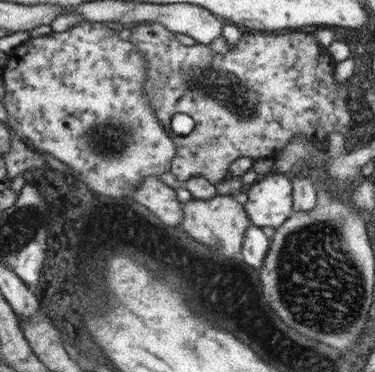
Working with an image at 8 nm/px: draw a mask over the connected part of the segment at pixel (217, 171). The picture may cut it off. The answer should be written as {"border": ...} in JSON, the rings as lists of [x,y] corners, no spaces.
{"border":[[[159,23],[136,26],[130,30],[130,34],[129,42],[133,42],[142,57],[147,58],[147,72],[150,58],[151,72],[157,74],[155,84],[149,88],[151,110],[155,110],[163,122],[167,122],[167,116],[171,118],[177,112],[193,119],[193,128],[187,135],[175,135],[174,146],[179,146],[179,154],[174,154],[175,166],[171,166],[170,172],[179,181],[201,177],[217,184],[223,180],[233,158],[273,158],[291,136],[306,138],[313,144],[327,142],[327,135],[333,132],[333,122],[335,132],[339,132],[347,141],[347,128],[352,124],[345,108],[347,80],[341,86],[335,86],[331,57],[323,52],[321,46],[317,46],[313,36],[305,36],[301,31],[280,34],[265,32],[264,35],[243,32],[235,46],[227,44],[221,36],[212,40],[209,46],[197,42],[184,46],[175,39],[173,32]]]}

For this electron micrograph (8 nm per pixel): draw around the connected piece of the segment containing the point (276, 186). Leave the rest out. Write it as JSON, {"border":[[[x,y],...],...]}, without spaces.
{"border":[[[271,171],[244,187],[247,200],[243,204],[253,226],[272,231],[291,214],[291,185],[283,172]]]}

